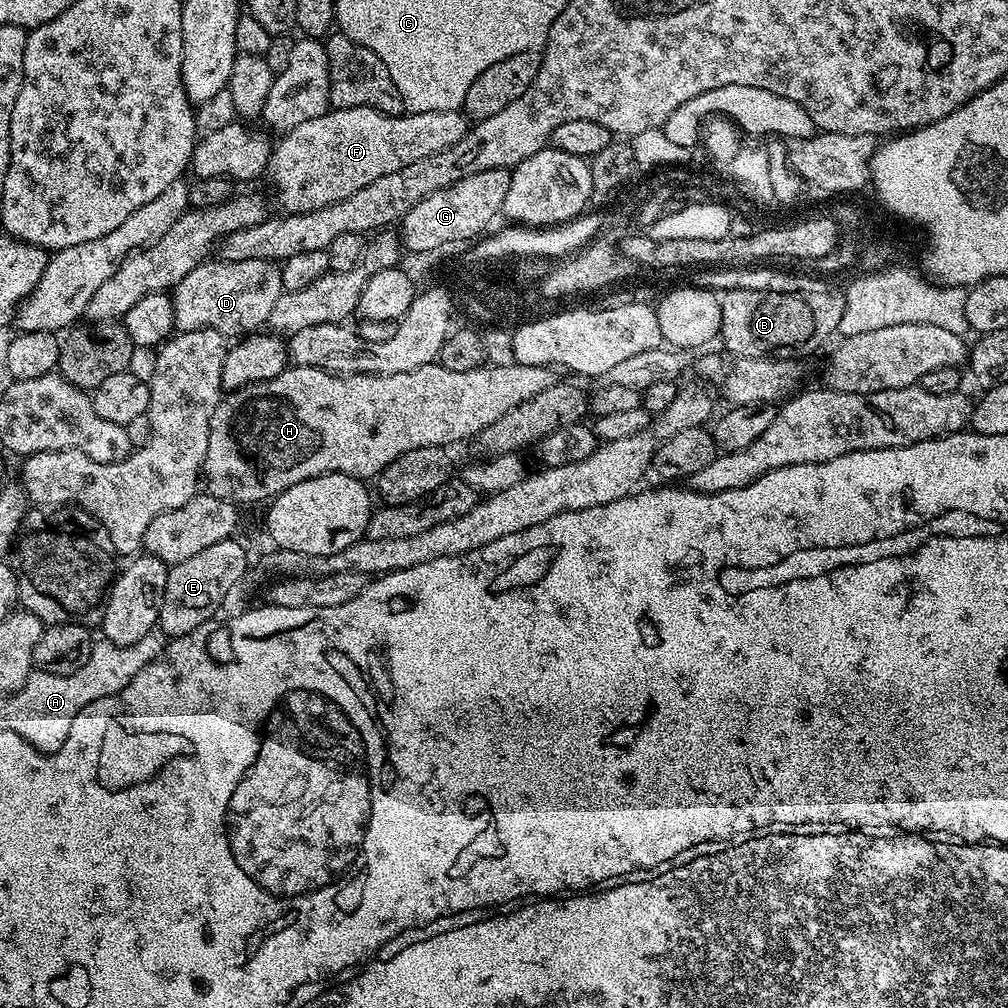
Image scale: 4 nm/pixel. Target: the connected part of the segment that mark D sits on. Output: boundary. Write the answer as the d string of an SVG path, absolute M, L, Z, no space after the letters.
M209 258L190 270L190 274L186 274L186 278L171 289L175 331L214 328L225 334L240 331L244 334L255 333L267 325L270 309L283 291L280 264L275 260L234 262Z

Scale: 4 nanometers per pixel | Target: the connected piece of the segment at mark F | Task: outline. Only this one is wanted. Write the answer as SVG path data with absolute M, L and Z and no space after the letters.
M332 108L310 122L287 129L279 141L275 141L272 158L268 162L267 175L272 175L276 187L276 200L285 213L313 212L322 210L342 198L350 198L362 186L370 186L374 178L382 174L394 174L418 158L426 158L435 152L445 152L462 139L470 127L470 120L463 111L455 112L413 112L403 116L387 116L373 108Z

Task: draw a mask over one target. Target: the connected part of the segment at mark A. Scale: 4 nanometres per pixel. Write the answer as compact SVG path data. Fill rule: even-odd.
M153 630L130 646L118 646L100 638L93 643L86 666L82 666L74 674L59 676L39 670L33 671L23 686L23 691L28 692L28 701L25 702L24 708L28 711L29 728L12 720L6 724L7 731L16 732L23 740L27 740L45 754L55 754L70 734L70 722L78 718L83 708L90 706L90 702L118 694L146 665L160 659L164 655L165 647L166 636L160 630Z

